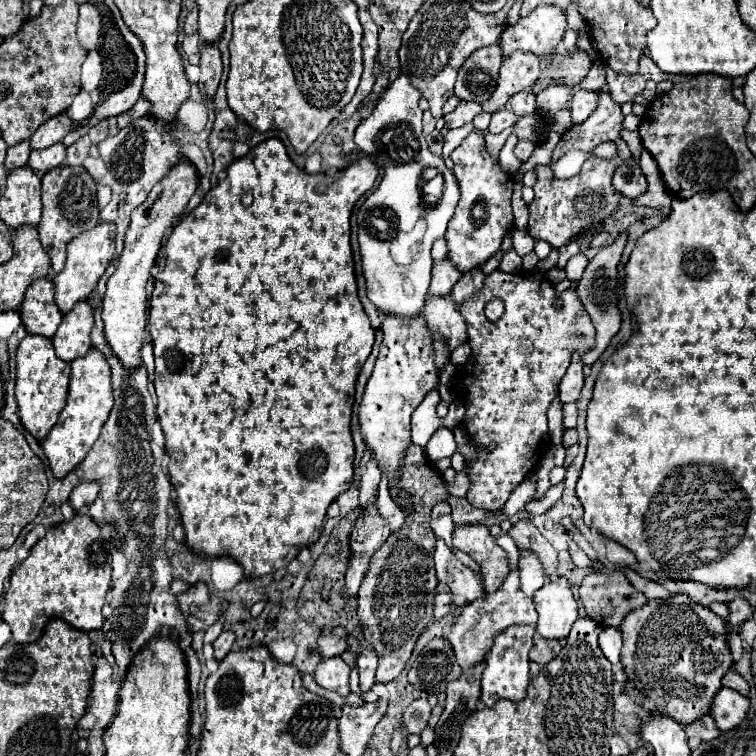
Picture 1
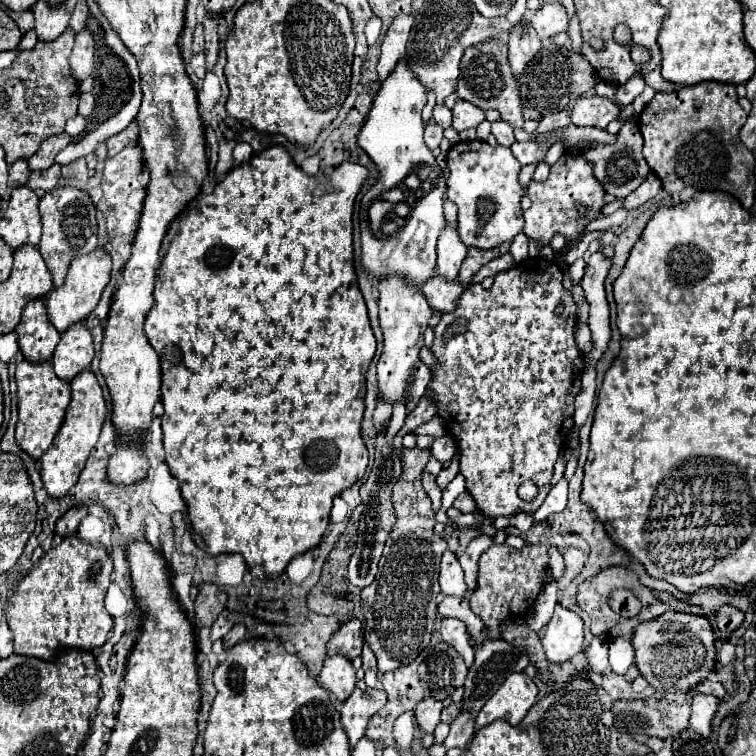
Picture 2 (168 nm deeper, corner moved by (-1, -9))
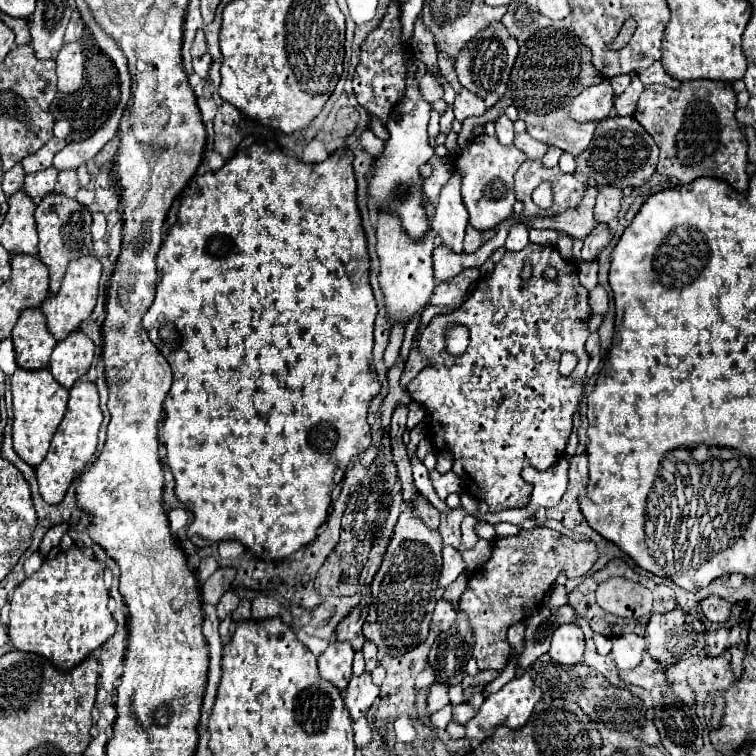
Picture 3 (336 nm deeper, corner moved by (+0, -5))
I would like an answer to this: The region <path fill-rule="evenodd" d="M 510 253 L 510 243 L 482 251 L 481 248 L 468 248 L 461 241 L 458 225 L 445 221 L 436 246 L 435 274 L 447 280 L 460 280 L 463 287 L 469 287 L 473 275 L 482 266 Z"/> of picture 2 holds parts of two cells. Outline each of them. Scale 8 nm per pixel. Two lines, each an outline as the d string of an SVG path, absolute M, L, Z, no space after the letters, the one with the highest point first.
M445 221L436 246L435 274L444 276L447 280L457 279L467 251L468 247L461 241L458 225Z
M502 243L500 247L490 248L488 251L482 251L481 248L468 248L467 257L463 259L457 280L460 280L463 287L469 287L473 275L482 266L507 253L510 253L510 243Z

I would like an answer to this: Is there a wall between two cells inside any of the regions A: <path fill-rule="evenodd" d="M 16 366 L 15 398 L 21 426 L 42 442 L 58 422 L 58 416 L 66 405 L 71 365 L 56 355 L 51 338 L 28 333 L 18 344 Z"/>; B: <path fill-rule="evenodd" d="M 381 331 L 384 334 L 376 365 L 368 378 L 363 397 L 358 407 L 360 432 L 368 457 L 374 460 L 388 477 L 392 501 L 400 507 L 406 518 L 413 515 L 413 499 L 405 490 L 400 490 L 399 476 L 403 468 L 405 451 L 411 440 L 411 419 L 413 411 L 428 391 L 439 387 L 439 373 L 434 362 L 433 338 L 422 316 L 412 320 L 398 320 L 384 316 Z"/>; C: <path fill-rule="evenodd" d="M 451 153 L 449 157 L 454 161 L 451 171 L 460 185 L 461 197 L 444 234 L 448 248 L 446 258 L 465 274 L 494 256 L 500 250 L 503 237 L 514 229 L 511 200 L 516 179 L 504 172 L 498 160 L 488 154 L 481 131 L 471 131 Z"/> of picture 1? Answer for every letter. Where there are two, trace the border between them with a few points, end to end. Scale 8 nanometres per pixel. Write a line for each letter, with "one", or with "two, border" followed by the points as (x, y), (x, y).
A: one
B: one
C: one

